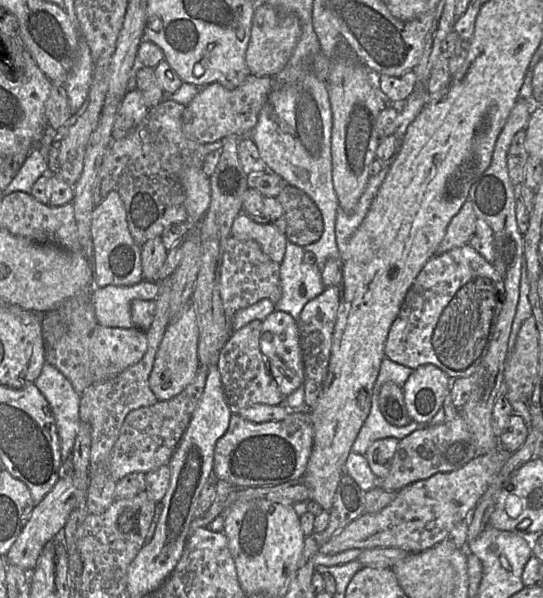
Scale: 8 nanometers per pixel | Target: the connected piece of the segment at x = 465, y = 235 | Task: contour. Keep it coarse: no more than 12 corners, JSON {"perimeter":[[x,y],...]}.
{"perimeter":[[467,200],[449,222],[435,255],[469,243],[475,214]]}

